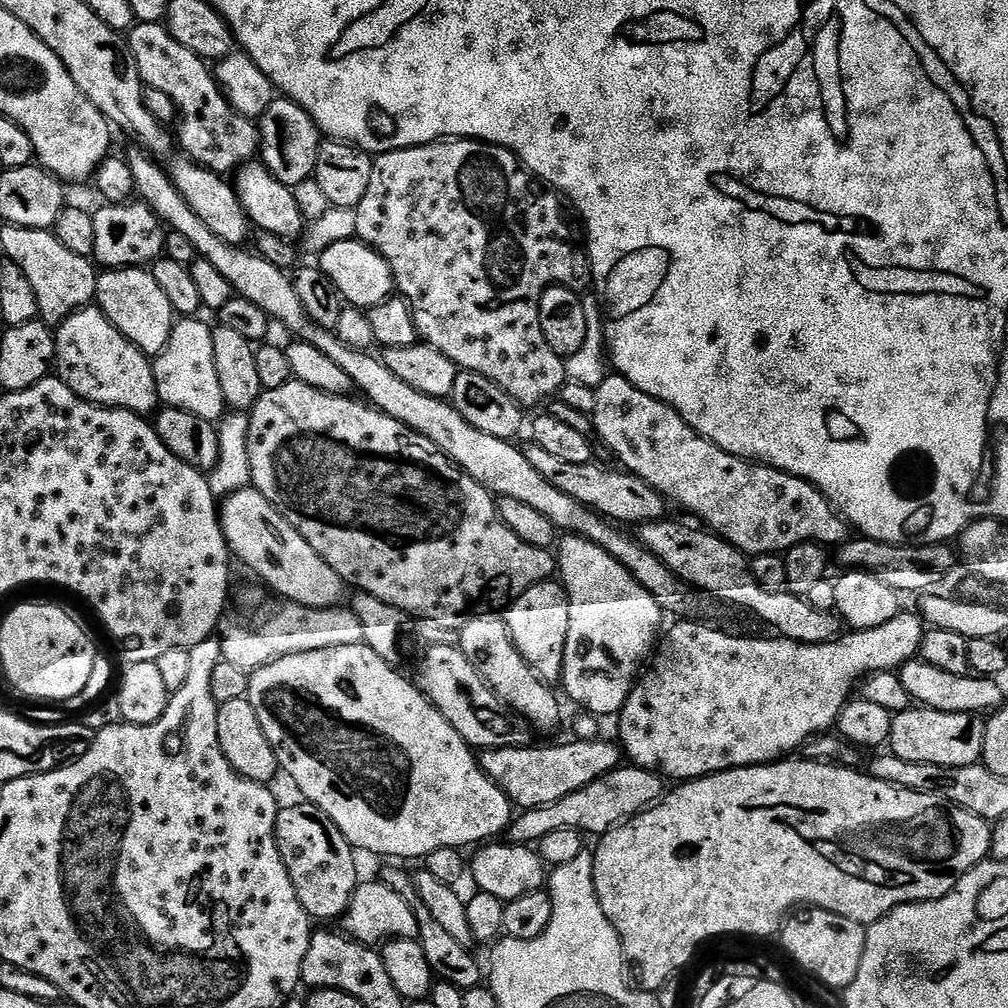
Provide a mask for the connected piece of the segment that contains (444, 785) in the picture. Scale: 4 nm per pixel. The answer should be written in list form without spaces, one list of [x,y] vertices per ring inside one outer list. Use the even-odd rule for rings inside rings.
[[[364,643],[311,650],[310,653],[290,654],[253,671],[248,677],[246,699],[250,702],[250,706],[254,706],[254,714],[258,714],[258,722],[262,722],[266,738],[270,738],[270,746],[274,746],[283,775],[288,775],[296,783],[297,790],[304,795],[301,797],[307,803],[313,804],[320,813],[334,822],[334,826],[338,826],[338,830],[347,838],[353,849],[361,853],[373,852],[376,856],[397,856],[400,860],[419,861],[425,856],[434,854],[434,850],[443,848],[468,850],[471,844],[480,846],[503,837],[511,828],[514,819],[512,801],[480,769],[477,753],[469,748],[467,742],[458,734],[458,730],[454,730],[454,726],[450,726],[450,722],[442,718],[440,711],[424,697],[424,693],[409,677],[408,681],[396,671],[393,665],[382,662],[382,658],[378,658],[378,654],[374,654],[374,650],[370,650]]]

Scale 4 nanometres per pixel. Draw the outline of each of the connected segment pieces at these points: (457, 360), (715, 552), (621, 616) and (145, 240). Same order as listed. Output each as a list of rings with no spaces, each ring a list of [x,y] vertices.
[[[449,138],[434,144],[422,144],[419,148],[395,148],[393,152],[379,153],[372,162],[370,186],[362,197],[362,202],[354,210],[356,213],[355,239],[370,245],[374,251],[382,254],[382,258],[388,260],[395,291],[404,297],[404,301],[408,303],[412,311],[417,337],[434,350],[442,350],[442,354],[446,354],[446,358],[450,358],[450,362],[454,362],[457,369],[482,374],[482,378],[490,378],[490,382],[506,390],[506,394],[510,394],[510,398],[514,398],[514,402],[525,410],[531,410],[535,404],[542,403],[543,405],[551,401],[568,380],[566,360],[550,350],[550,345],[542,334],[542,325],[539,322],[539,302],[543,292],[549,288],[549,285],[556,285],[580,294],[584,292],[584,287],[589,287],[592,279],[592,266],[588,263],[588,249],[581,241],[580,244],[576,241],[567,218],[560,213],[561,197],[555,191],[545,190],[543,187],[535,188],[535,186],[540,187],[534,183],[528,169],[510,150],[479,140]]]
[[[670,518],[651,520],[639,525],[638,539],[646,550],[650,550],[650,554],[654,554],[654,558],[664,563],[666,570],[673,572],[689,588],[701,593],[709,592],[728,604],[737,604],[738,607],[753,612],[762,623],[769,624],[776,631],[773,633],[785,640],[799,644],[831,644],[841,635],[842,621],[839,616],[814,610],[807,598],[795,596],[787,590],[766,590],[766,586],[754,578],[749,557],[715,532],[695,527],[679,524]]]
[[[568,534],[559,541],[559,548],[558,576],[568,594],[570,606],[570,634],[566,634],[562,688],[568,691],[568,696],[574,703],[581,704],[580,708],[593,716],[615,717],[624,707],[646,661],[657,647],[658,637],[662,632],[662,613],[652,595],[617,560],[610,558],[610,554],[602,550],[602,546],[594,546],[594,542],[586,538]]]
[[[143,202],[100,206],[100,209],[92,212],[92,221],[94,250],[91,259],[101,269],[144,268],[164,255],[165,225]]]

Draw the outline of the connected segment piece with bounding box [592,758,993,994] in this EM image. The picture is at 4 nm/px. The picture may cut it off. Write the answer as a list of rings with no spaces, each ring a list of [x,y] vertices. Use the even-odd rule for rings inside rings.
[[[785,758],[771,764],[755,764],[749,768],[731,768],[725,772],[716,772],[713,776],[701,776],[698,780],[681,783],[679,786],[676,786],[673,792],[671,789],[661,803],[652,805],[652,807],[647,808],[645,812],[639,812],[632,820],[626,821],[625,824],[621,824],[618,828],[612,828],[609,832],[599,837],[597,844],[600,845],[597,846],[596,852],[594,851],[594,855],[592,856],[592,867],[594,868],[594,888],[592,891],[602,906],[602,914],[606,914],[606,918],[610,918],[610,926],[614,926],[614,930],[618,934],[620,945],[624,951],[625,961],[627,961],[629,965],[632,963],[633,966],[636,967],[636,972],[640,975],[639,987],[643,989],[643,991],[653,994],[659,993],[660,989],[671,981],[668,979],[675,974],[676,970],[684,970],[686,968],[687,965],[684,963],[684,960],[687,960],[689,953],[692,952],[693,945],[697,944],[697,940],[704,939],[706,934],[712,935],[713,932],[725,932],[733,929],[742,932],[766,933],[776,928],[781,913],[784,912],[785,908],[788,908],[789,904],[793,903],[800,903],[810,907],[820,907],[822,910],[830,910],[834,914],[842,914],[842,918],[850,918],[854,922],[867,926],[878,922],[883,916],[889,916],[894,909],[901,908],[904,904],[918,904],[921,900],[937,900],[946,894],[950,894],[954,890],[954,886],[967,872],[974,870],[974,866],[983,864],[985,860],[989,859],[992,850],[993,825],[978,814],[970,814],[970,810],[962,810],[958,806],[951,804],[949,800],[943,800],[934,794],[922,794],[914,790],[899,788],[893,784],[876,780],[870,774],[864,773],[863,776],[862,773],[855,772],[857,769],[852,766],[841,766],[836,762],[821,762],[807,758],[801,758],[801,760],[796,759],[797,758]]]

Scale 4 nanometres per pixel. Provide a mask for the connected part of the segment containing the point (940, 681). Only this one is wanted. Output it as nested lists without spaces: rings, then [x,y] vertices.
[[[922,659],[908,661],[898,669],[902,686],[906,686],[909,701],[919,707],[938,710],[946,714],[970,714],[981,718],[997,712],[1005,707],[1004,692],[999,688],[997,681],[975,674],[949,674],[946,670],[938,670],[938,666],[930,666],[930,662]]]

